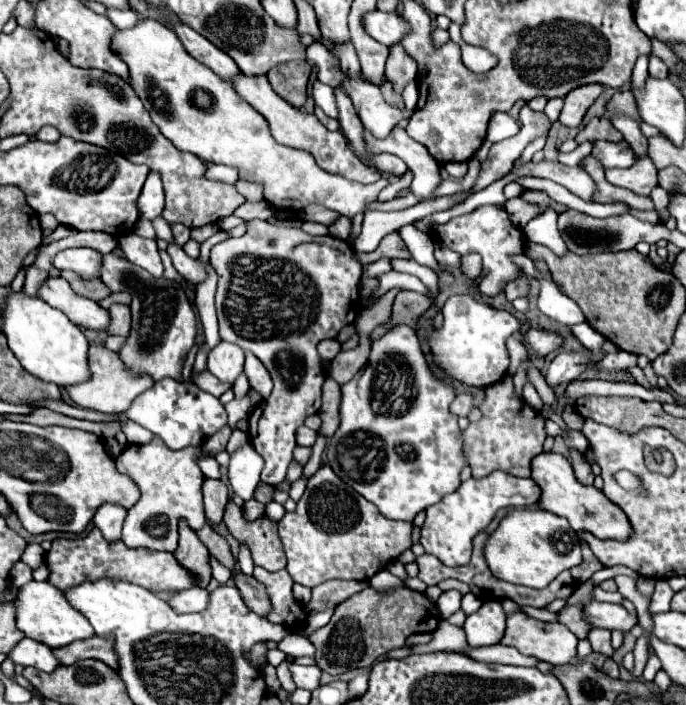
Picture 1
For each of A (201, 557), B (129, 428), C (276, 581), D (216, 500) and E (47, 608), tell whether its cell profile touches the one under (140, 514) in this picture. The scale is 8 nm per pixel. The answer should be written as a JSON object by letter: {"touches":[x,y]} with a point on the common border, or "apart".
{"A":{"touches":[178,531]},"B":{"touches":[140,443]},"C":"apart","D":{"touches":[201,488]},"E":"apart"}

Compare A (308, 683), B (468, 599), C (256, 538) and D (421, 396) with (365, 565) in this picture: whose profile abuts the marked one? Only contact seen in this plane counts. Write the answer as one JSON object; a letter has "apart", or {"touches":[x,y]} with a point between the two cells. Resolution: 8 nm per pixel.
{"A":"apart","B":"apart","C":{"touches":[282,545]},"D":{"touches":[363,496]}}

